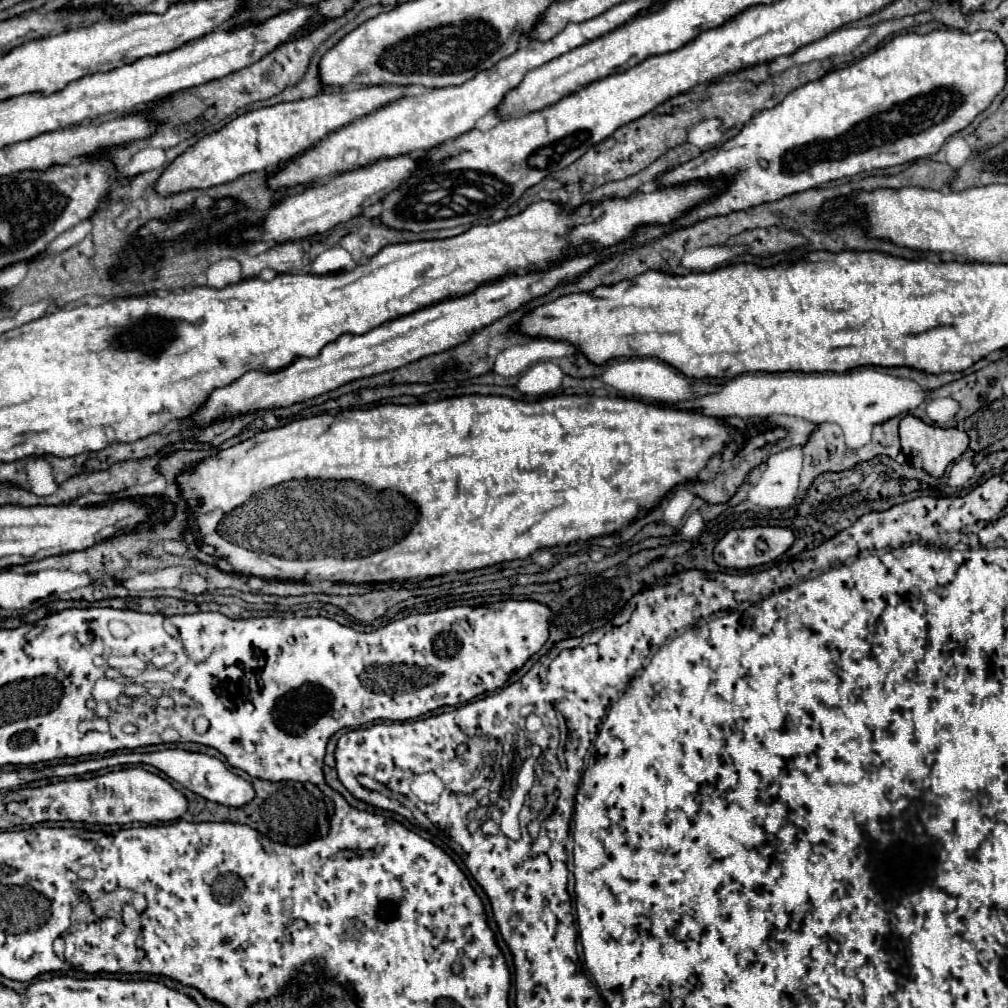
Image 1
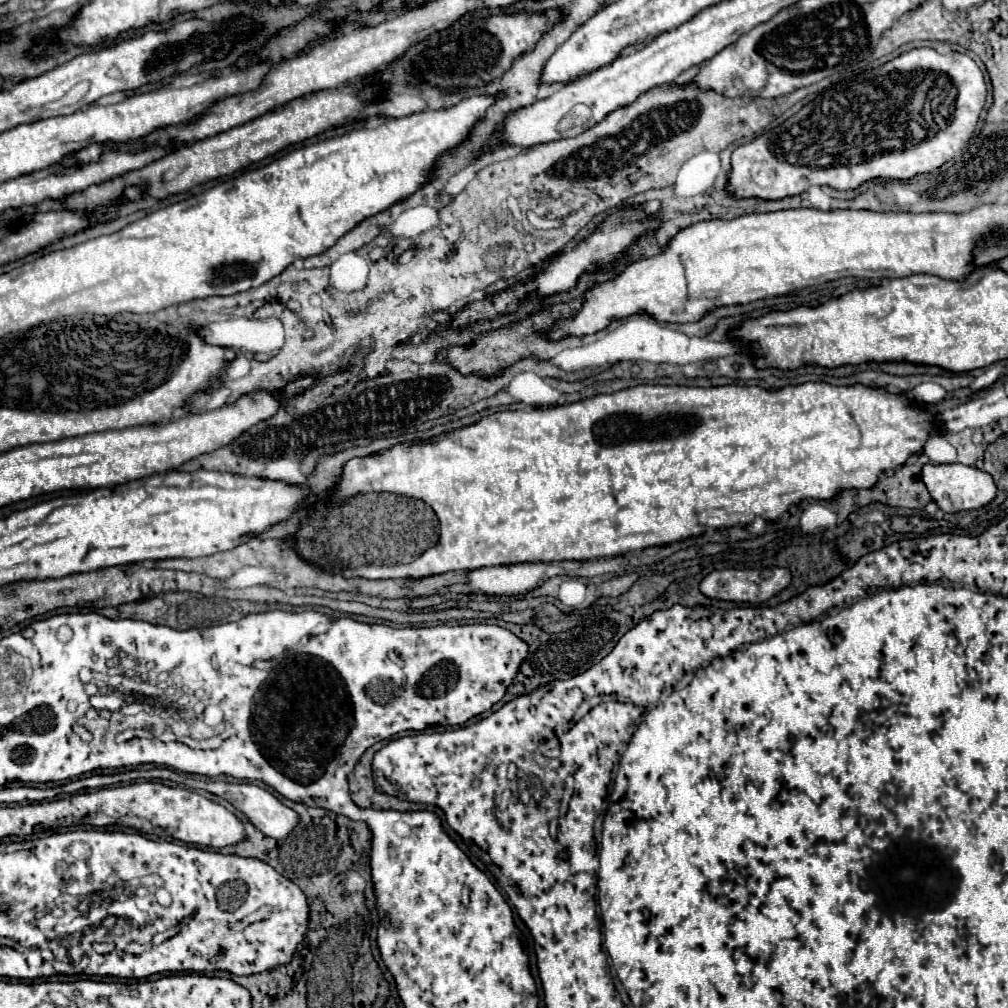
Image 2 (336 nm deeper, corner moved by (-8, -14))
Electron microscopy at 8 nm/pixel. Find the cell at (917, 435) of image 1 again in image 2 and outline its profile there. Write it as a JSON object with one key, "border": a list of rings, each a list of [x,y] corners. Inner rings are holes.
{"border":[[[928,463],[922,469],[922,481],[928,487],[932,499],[946,513],[984,507],[996,495],[996,485],[990,479],[990,473],[980,471],[976,467],[970,467],[970,465],[962,465],[962,463],[952,463],[952,465],[932,465],[932,463]]]}

